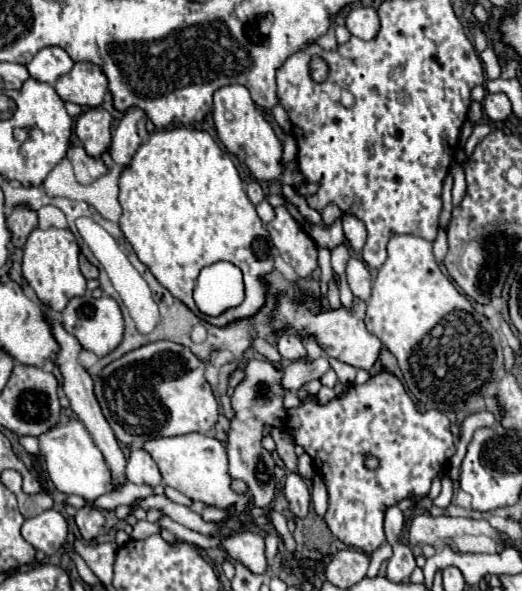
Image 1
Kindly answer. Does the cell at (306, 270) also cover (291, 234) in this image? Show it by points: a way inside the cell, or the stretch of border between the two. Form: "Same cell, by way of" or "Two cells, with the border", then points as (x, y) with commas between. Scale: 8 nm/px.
Same cell, by way of (299, 252)

